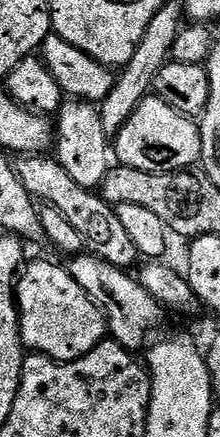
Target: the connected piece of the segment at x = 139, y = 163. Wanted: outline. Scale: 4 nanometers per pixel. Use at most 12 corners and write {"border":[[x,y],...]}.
{"border":[[156,95],[113,138],[117,164],[199,164],[202,130]]}

